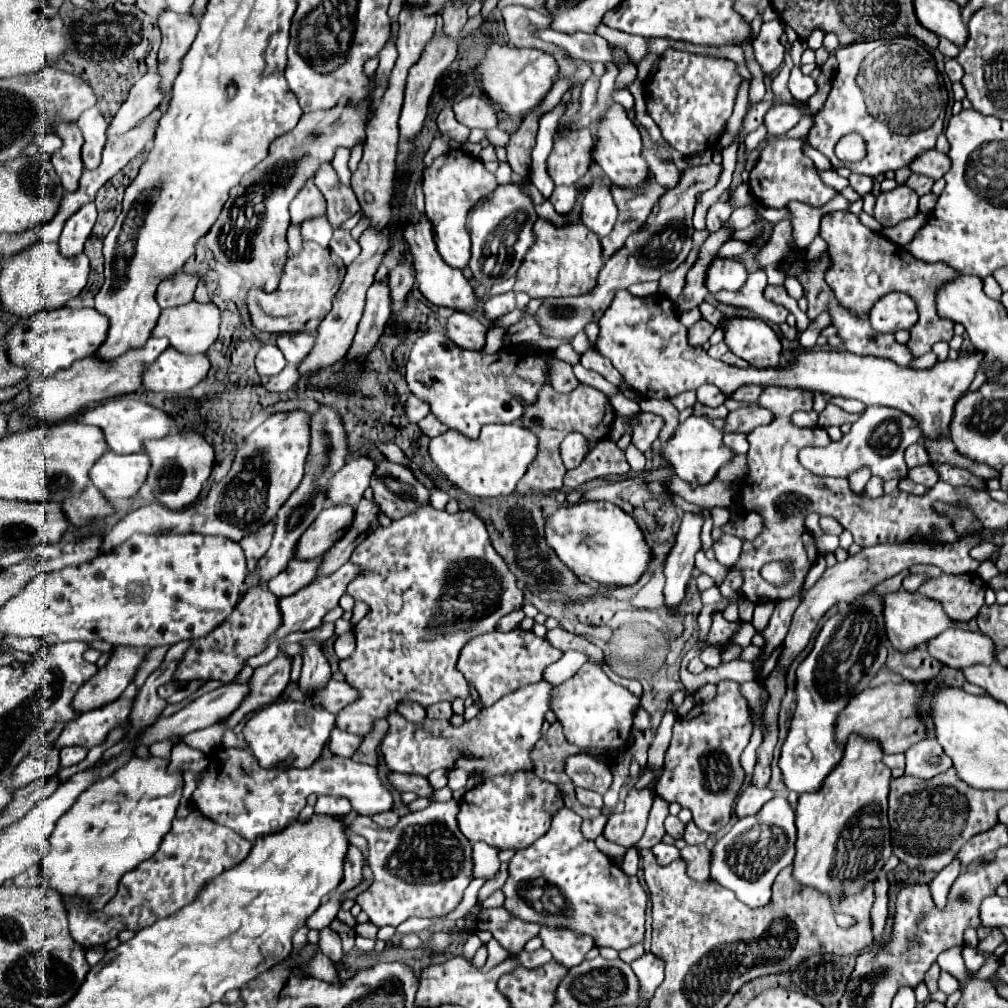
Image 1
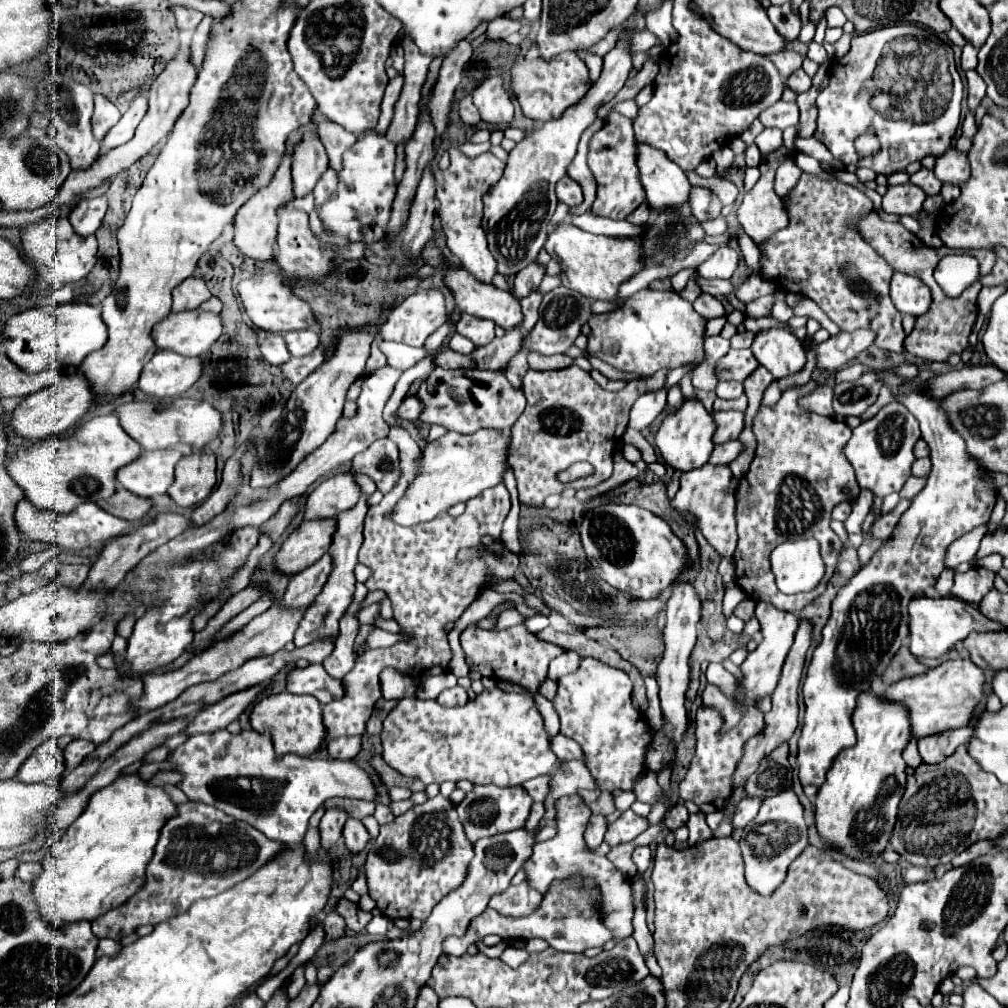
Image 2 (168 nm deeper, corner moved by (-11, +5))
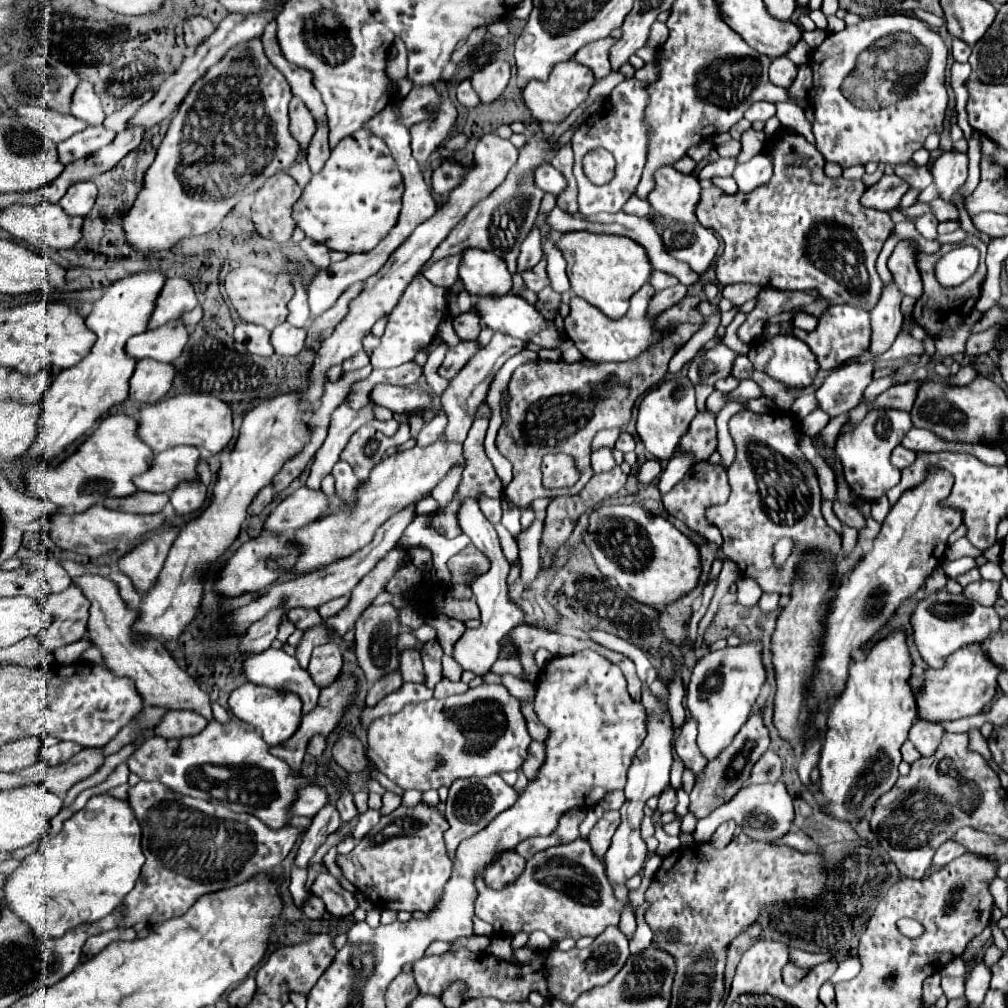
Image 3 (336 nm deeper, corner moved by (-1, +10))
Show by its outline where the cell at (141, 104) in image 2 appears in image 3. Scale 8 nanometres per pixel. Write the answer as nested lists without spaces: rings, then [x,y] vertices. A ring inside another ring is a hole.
[[[87,126],[83,132],[77,132],[71,138],[67,138],[65,142],[57,144],[59,160],[63,164],[69,164],[73,160],[85,158],[85,156],[101,150],[103,146],[107,146],[113,138],[115,138],[115,132],[109,130],[109,128]]]

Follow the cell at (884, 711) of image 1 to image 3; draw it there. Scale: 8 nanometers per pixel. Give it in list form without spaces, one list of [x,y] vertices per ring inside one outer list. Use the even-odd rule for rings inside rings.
[[[969,646],[969,648],[961,648],[955,654],[947,656],[947,662],[939,670],[927,668],[919,676],[913,674],[909,678],[909,686],[915,692],[919,718],[927,722],[949,722],[949,720],[959,720],[965,716],[979,714],[997,692],[999,670],[1001,668],[989,662],[989,658],[979,650],[979,646]]]

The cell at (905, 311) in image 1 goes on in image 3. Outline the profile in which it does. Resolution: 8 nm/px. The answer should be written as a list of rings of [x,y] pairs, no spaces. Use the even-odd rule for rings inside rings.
[[[899,242],[893,254],[887,260],[887,266],[893,274],[893,282],[899,286],[899,292],[911,298],[919,298],[923,292],[921,276],[915,266],[915,242]]]

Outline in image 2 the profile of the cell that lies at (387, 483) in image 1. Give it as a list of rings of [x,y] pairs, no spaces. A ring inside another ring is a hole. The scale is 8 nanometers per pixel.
[[[377,439],[353,459],[353,469],[369,475],[381,493],[387,493],[399,479],[399,451],[389,439]]]

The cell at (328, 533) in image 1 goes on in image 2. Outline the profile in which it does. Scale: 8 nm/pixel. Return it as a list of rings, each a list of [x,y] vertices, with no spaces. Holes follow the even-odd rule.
[[[313,519],[313,523],[301,523],[273,555],[273,565],[283,575],[293,575],[313,565],[327,553],[335,521]]]

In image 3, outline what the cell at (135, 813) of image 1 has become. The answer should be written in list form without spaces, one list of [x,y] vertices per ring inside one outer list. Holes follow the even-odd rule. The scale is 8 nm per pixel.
[[[111,794],[91,796],[83,810],[77,810],[69,820],[65,820],[63,830],[55,838],[42,841],[38,847],[21,862],[19,870],[9,876],[5,884],[5,898],[11,910],[41,938],[59,938],[69,928],[111,914],[121,904],[123,896],[135,886],[145,864],[145,856],[141,852],[141,826],[135,812],[127,800],[117,800]]]

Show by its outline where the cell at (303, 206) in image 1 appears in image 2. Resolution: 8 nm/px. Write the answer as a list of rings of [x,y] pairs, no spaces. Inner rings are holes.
[[[307,131],[293,151],[293,163],[291,163],[291,177],[293,177],[293,191],[295,197],[303,197],[313,191],[317,179],[325,173],[325,167],[329,165],[327,153],[323,143],[319,141],[317,133]]]

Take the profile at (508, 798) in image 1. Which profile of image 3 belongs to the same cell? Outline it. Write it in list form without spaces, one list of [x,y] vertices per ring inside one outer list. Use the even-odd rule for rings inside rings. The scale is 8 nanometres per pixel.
[[[493,774],[489,778],[459,778],[451,784],[449,796],[447,796],[447,808],[445,818],[449,822],[449,830],[445,832],[445,844],[449,850],[451,860],[455,860],[455,850],[461,840],[475,836],[479,830],[483,830],[493,818],[497,818],[507,806],[513,806],[517,798],[517,792],[503,782],[499,774]]]

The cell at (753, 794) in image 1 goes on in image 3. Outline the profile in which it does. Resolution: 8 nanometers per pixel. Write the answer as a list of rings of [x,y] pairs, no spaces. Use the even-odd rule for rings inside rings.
[[[725,822],[725,824],[721,824],[721,826],[715,830],[715,834],[711,836],[709,844],[715,846],[715,848],[725,848],[725,846],[731,842],[731,838],[733,838],[733,830],[735,830],[735,822]]]

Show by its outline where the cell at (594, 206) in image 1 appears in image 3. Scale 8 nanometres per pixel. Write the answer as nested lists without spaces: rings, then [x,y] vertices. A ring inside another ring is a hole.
[[[631,78],[621,82],[605,100],[601,110],[589,116],[573,134],[573,152],[575,152],[575,166],[573,174],[579,186],[579,212],[583,216],[599,214],[599,212],[619,212],[623,204],[633,196],[635,186],[639,184],[643,166],[647,162],[647,126],[643,124],[643,110],[647,104],[647,90],[645,84]],[[593,148],[605,148],[615,156],[615,176],[609,184],[595,186],[587,180],[583,172],[583,156]]]

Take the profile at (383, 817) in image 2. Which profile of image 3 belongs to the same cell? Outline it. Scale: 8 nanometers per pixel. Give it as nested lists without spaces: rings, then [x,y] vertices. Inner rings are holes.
[[[367,810],[365,814],[361,814],[361,816],[359,816],[359,824],[357,824],[355,832],[353,832],[353,838],[355,838],[355,840],[361,840],[361,838],[379,822],[379,818],[381,818],[379,810]]]

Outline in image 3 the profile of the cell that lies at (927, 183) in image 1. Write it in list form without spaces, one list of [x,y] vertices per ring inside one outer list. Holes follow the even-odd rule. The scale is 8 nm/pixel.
[[[907,162],[907,164],[901,164],[901,166],[895,166],[895,174],[903,180],[907,180],[913,188],[927,188],[931,182],[933,182],[933,176],[929,172],[927,166],[917,166],[913,162]]]

